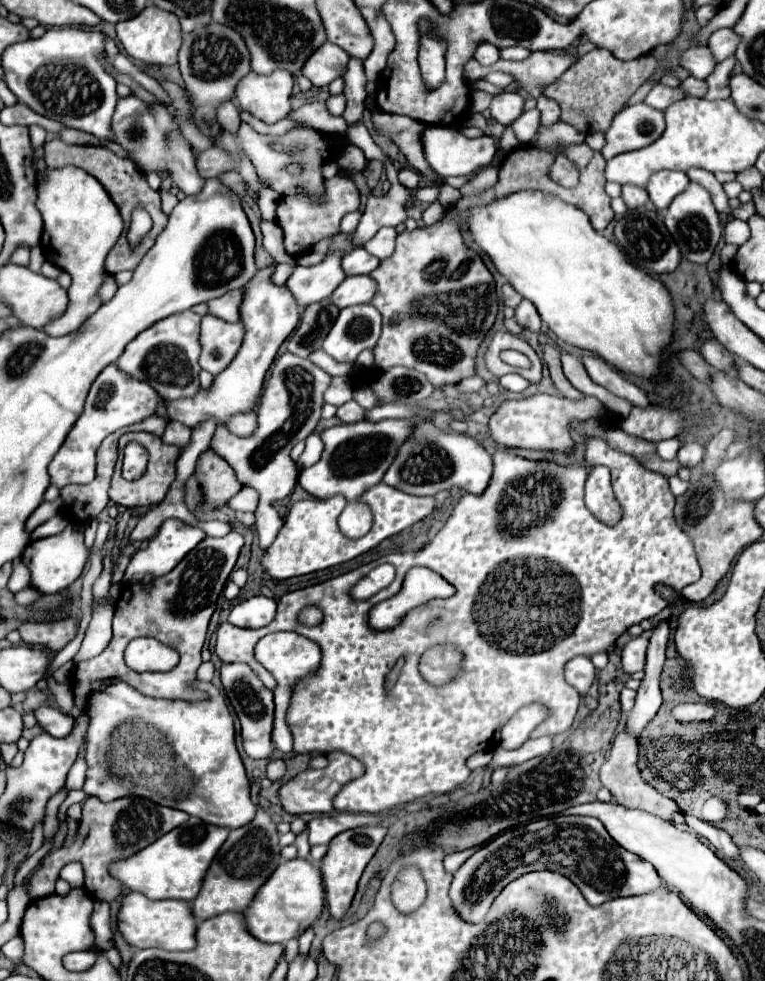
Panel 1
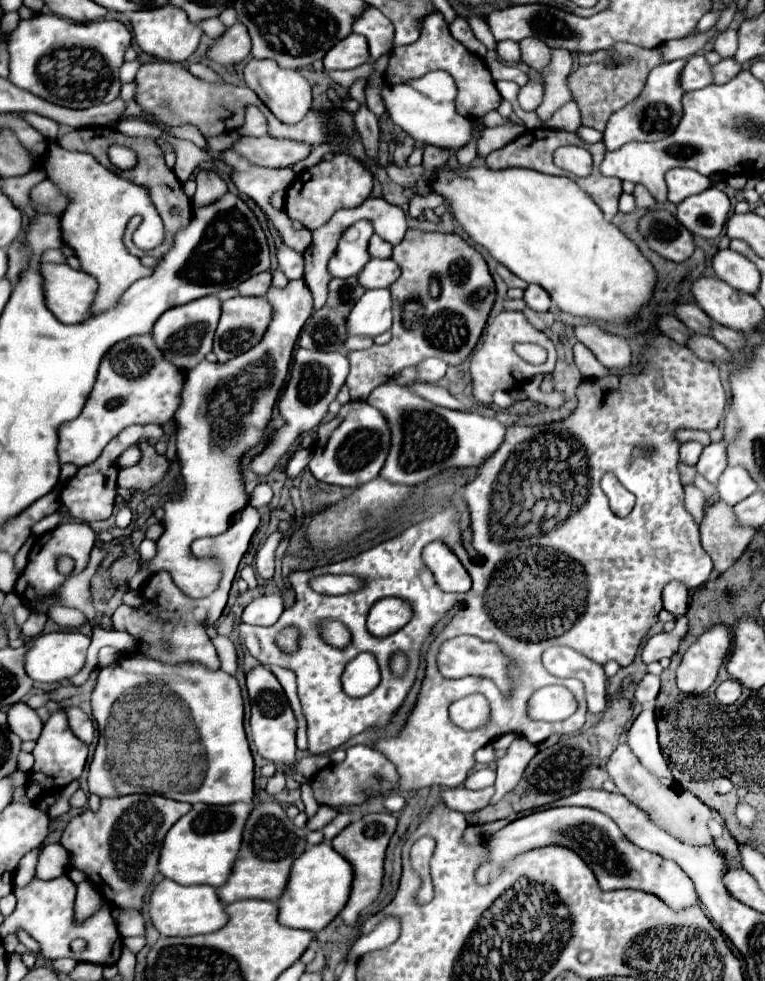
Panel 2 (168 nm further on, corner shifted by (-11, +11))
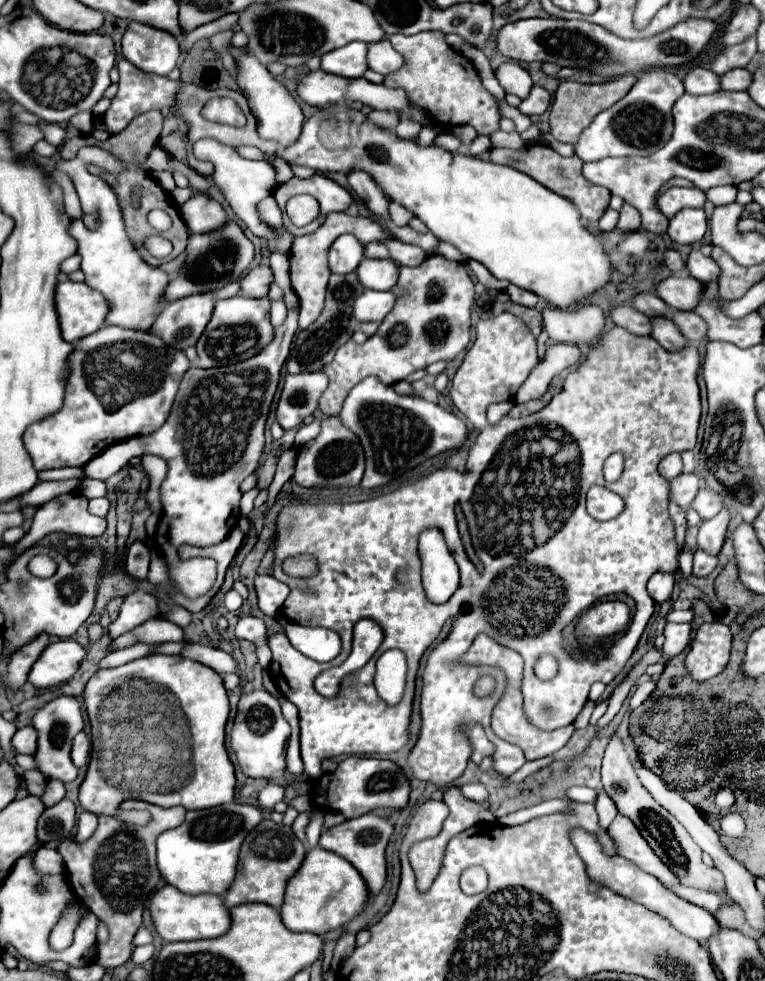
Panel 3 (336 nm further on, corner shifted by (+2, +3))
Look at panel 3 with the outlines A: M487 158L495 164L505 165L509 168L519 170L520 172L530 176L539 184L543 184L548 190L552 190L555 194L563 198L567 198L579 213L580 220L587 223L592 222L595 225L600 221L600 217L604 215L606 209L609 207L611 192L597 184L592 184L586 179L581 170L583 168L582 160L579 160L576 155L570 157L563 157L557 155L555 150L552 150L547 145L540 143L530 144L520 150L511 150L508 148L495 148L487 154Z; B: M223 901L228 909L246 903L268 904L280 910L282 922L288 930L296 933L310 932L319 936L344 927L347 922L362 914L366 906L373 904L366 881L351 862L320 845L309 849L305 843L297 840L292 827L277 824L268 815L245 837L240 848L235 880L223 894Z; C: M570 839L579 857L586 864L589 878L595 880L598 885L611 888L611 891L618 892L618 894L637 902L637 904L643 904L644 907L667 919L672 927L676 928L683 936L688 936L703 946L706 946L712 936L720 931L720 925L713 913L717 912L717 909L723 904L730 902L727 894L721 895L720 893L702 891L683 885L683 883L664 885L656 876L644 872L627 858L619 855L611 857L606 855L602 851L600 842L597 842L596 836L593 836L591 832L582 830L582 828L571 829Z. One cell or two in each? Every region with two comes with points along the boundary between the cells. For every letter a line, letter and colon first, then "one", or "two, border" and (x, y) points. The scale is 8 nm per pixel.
A: one
B: two, border (308, 848), (299, 868), (286, 884), (284, 898), (279, 908)
C: two, border (666, 886), (680, 898), (699, 907), (704, 907), (712, 913)

